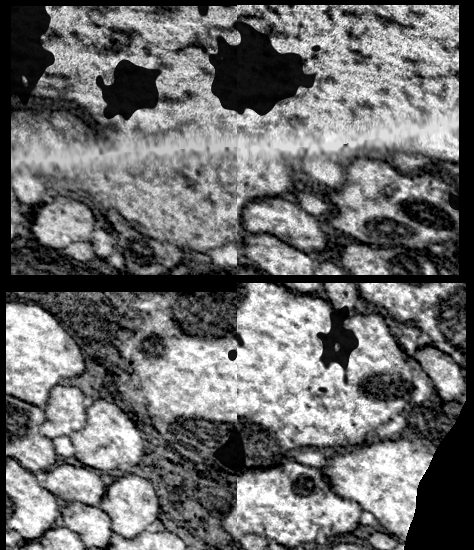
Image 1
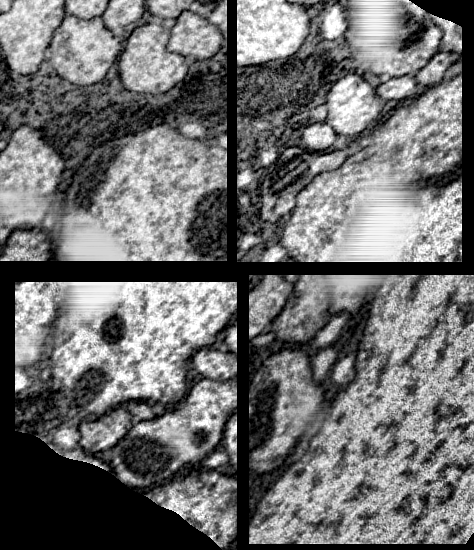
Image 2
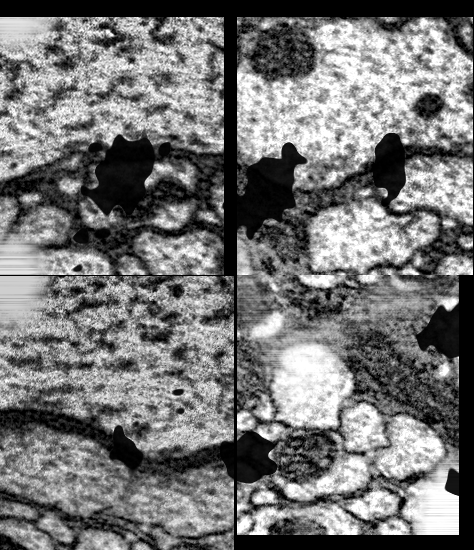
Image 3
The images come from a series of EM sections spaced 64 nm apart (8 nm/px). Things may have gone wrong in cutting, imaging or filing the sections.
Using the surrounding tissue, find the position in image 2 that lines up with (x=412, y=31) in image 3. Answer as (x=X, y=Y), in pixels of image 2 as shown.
(x=179, y=368)

